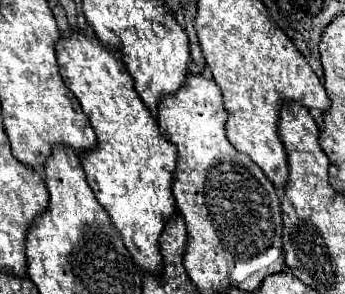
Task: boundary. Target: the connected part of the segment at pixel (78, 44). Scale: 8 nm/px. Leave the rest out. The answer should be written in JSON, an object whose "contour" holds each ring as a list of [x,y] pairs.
{"contour":[[[71,31],[69,35],[61,35],[55,45],[55,51],[57,51],[57,63],[61,67],[61,77],[65,85],[79,99],[83,113],[87,115],[97,137],[95,149],[81,153],[81,165],[85,169],[87,183],[97,195],[97,201],[113,217],[111,221],[123,235],[129,253],[135,257],[135,265],[139,265],[143,271],[149,273],[161,273],[163,259],[159,257],[159,233],[163,231],[163,225],[169,221],[169,217],[173,217],[177,211],[171,193],[171,177],[175,171],[177,147],[161,135],[155,117],[137,95],[133,87],[133,77],[129,75],[117,51],[105,47],[97,37],[87,37],[75,31]]]}

